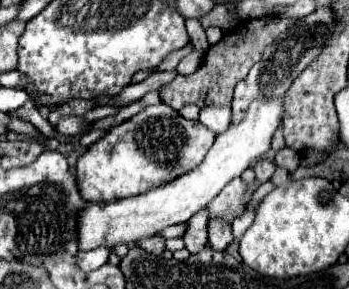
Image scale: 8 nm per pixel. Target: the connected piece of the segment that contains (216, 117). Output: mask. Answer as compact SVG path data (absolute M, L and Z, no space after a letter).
M225 104L225 106L203 108L199 114L199 122L211 128L215 134L221 134L221 130L225 130L225 126L229 126L231 122L231 106Z

